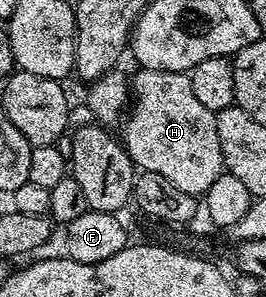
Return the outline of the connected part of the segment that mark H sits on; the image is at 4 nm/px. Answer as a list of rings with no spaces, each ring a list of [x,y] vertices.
[[[145,68],[138,72],[135,81],[133,77],[133,108],[121,132],[123,148],[140,170],[157,171],[157,175],[165,175],[180,191],[202,198],[225,171],[221,139],[217,139],[216,113],[193,95],[193,83],[187,73]]]

